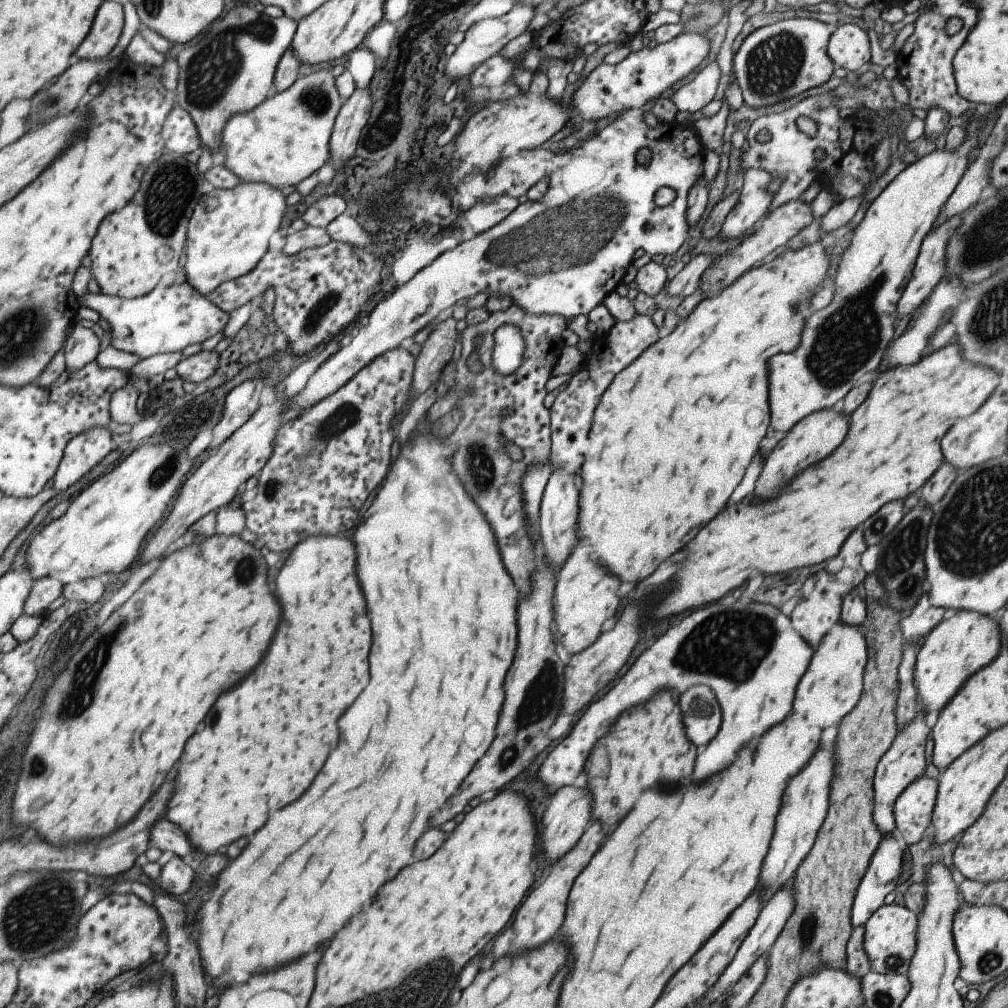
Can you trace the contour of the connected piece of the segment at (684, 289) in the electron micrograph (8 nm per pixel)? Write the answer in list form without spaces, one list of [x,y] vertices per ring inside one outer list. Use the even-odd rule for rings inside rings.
[[[704,252],[691,256],[667,284],[667,294],[686,297],[698,288],[701,273],[711,264],[712,256]]]

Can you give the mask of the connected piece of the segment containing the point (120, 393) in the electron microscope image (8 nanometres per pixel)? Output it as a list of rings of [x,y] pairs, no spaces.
[[[130,381],[110,396],[108,414],[112,425],[129,427],[139,422],[141,418],[136,409],[137,397],[138,394],[131,387]]]

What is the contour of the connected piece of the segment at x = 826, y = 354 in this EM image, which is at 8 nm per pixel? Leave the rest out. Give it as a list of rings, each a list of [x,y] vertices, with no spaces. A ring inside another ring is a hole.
[[[983,115],[974,123],[970,123],[966,126],[963,142],[957,147],[957,150],[946,151],[941,145],[937,150],[931,151],[928,155],[923,156],[917,161],[909,163],[903,170],[901,170],[887,185],[881,190],[881,192],[875,197],[869,204],[866,212],[861,219],[860,223],[854,228],[850,243],[848,247],[843,251],[840,256],[836,273],[834,274],[834,280],[830,284],[833,290],[832,301],[821,310],[812,311],[809,318],[806,318],[805,324],[803,325],[800,340],[797,348],[790,353],[777,354],[773,356],[773,360],[769,360],[769,425],[774,431],[786,433],[798,420],[801,420],[805,415],[809,413],[821,410],[829,409],[837,400],[841,400],[847,394],[847,391],[855,386],[855,381],[859,380],[865,372],[877,369],[877,365],[880,364],[882,359],[883,351],[886,345],[891,340],[892,330],[897,323],[896,304],[900,299],[901,293],[903,292],[905,284],[911,276],[911,271],[914,267],[914,262],[921,244],[923,237],[930,231],[930,228],[934,226],[934,221],[938,217],[939,211],[941,210],[944,202],[949,198],[951,192],[955,188],[955,185],[959,182],[962,177],[964,170],[967,168],[967,154],[977,147],[977,127],[979,122],[984,118]]]

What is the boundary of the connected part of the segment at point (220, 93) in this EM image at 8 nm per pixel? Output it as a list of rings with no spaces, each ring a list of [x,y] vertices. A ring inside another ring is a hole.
[[[241,3],[221,20],[215,19],[198,39],[194,38],[179,52],[175,58],[178,66],[175,99],[189,113],[201,147],[218,155],[227,119],[253,110],[267,98],[276,64],[289,48],[296,24],[285,15],[269,17]]]

